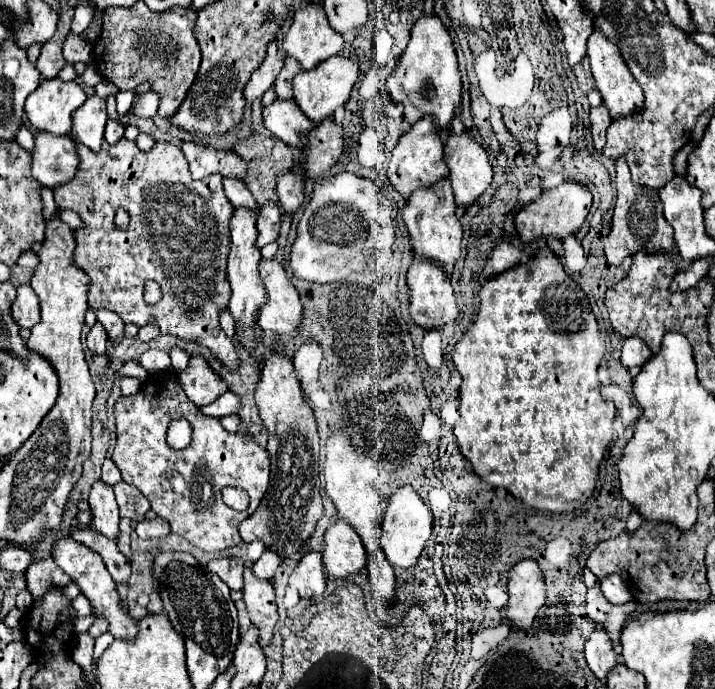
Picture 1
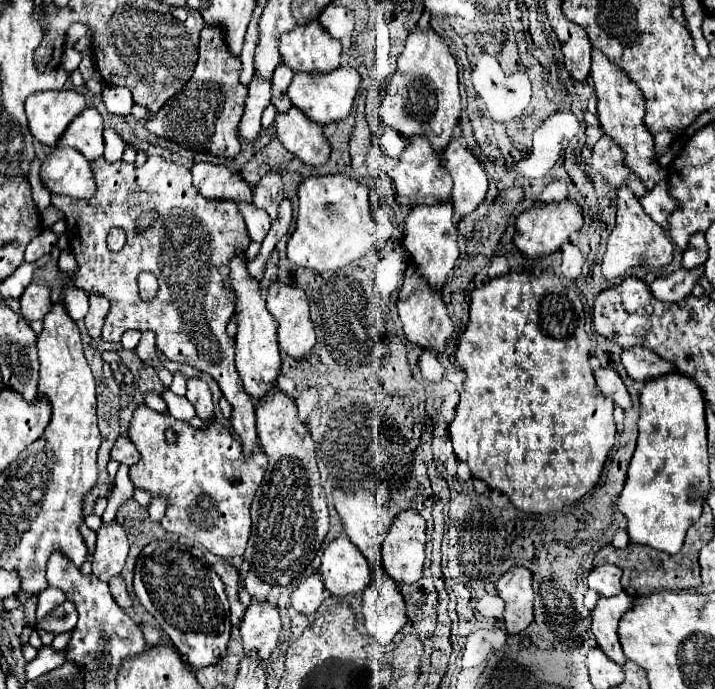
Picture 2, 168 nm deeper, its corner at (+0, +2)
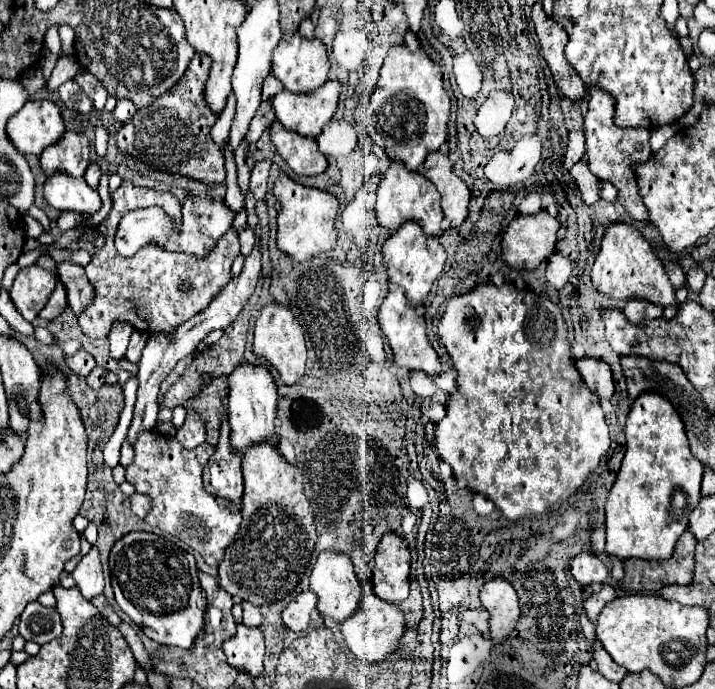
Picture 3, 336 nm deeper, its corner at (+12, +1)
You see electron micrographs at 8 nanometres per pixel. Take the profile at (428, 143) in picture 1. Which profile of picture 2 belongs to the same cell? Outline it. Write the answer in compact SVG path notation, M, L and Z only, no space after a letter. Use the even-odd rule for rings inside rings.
M422 135L422 137L412 137L410 145L402 151L394 171L392 171L392 187L396 193L396 201L400 205L434 205L440 201L448 201L450 193L452 193L452 177L450 173L442 167L438 153L434 151L434 147L430 145L430 141Z

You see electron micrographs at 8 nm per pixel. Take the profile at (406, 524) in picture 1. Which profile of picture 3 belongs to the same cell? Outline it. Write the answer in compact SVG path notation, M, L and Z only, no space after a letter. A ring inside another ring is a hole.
M384 534L374 556L376 568L370 576L374 594L390 604L398 604L408 598L408 572L410 550L404 538L398 534Z

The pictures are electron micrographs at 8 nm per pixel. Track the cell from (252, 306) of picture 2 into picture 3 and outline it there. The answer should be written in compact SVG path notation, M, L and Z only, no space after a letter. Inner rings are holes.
M240 364L228 376L230 394L228 394L228 422L230 422L230 446L232 452L244 454L254 444L272 442L276 438L274 418L276 418L276 384L266 368L256 368L250 364Z

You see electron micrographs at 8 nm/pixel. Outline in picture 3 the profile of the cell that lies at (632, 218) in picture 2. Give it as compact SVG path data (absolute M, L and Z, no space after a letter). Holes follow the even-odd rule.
M612 224L606 230L590 276L594 288L614 300L646 300L660 308L680 306L660 258L654 254L652 246L634 228L626 224Z

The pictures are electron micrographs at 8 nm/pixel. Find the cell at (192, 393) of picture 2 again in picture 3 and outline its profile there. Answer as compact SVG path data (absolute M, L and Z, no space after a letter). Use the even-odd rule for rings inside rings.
M192 410L188 412L184 426L176 432L176 438L178 438L178 442L180 442L184 448L196 448L196 446L200 446L200 444L206 440L204 424L202 424L202 420L198 418L196 412L192 412Z

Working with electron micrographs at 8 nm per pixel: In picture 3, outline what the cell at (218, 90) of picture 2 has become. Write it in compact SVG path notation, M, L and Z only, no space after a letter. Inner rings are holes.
M196 54L184 76L172 86L172 90L156 98L150 108L138 110L134 118L120 128L116 136L118 150L128 156L140 158L140 162L144 162L152 170L186 176L204 182L206 186L222 184L226 180L224 154L210 138L210 126L216 122L218 116L214 116L204 102L206 80L208 58L204 58L204 54Z

